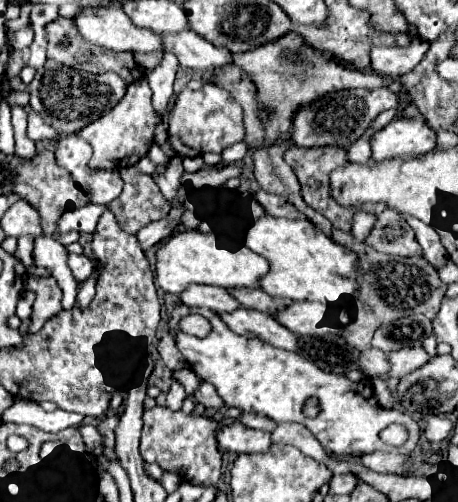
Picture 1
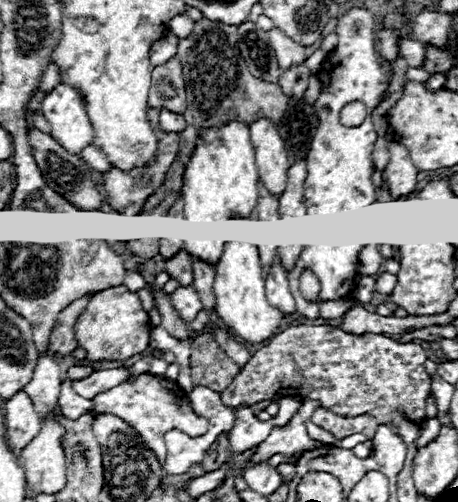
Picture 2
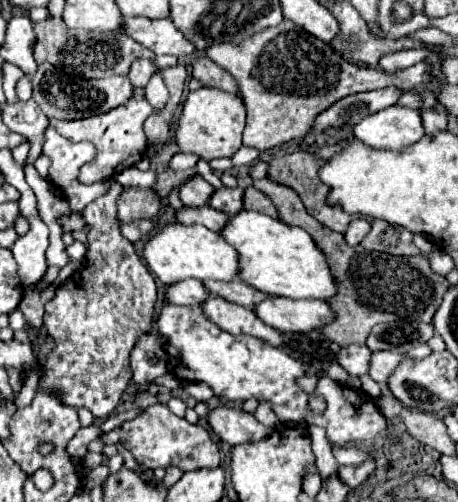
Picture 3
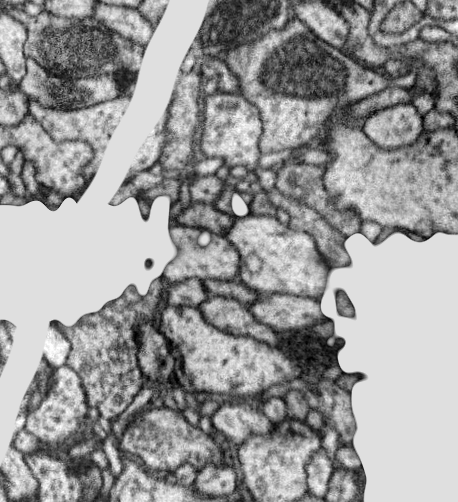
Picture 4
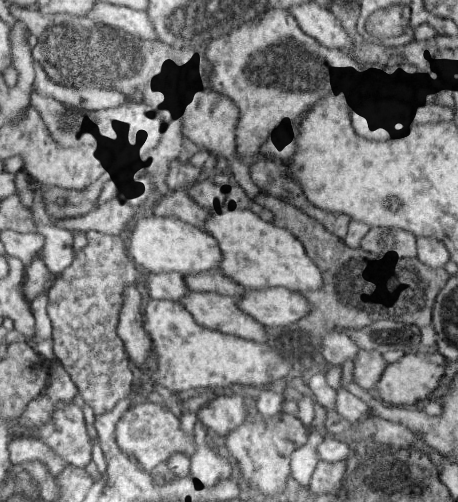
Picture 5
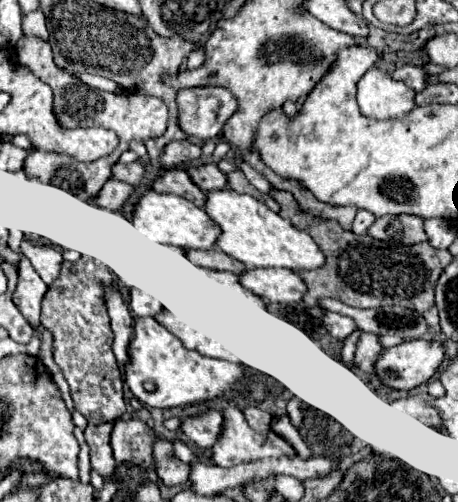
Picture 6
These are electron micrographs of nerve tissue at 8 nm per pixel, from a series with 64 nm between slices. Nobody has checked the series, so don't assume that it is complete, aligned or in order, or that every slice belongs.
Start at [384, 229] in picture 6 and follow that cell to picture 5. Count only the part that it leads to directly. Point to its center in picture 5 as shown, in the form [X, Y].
[392, 243]

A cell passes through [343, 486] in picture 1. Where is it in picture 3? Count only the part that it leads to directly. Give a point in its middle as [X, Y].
[353, 476]

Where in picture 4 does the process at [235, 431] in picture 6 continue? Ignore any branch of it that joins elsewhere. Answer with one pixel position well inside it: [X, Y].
[273, 466]

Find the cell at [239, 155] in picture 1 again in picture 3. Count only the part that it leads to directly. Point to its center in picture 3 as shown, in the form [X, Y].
[246, 156]

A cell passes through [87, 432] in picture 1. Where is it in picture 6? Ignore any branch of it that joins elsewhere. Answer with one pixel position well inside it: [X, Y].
[132, 441]

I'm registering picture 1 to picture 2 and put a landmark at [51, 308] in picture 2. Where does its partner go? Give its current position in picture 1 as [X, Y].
[250, 73]

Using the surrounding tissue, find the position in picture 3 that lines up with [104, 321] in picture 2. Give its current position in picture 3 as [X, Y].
[216, 117]

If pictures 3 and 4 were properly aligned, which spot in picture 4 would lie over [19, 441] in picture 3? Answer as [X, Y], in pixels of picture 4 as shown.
[31, 445]

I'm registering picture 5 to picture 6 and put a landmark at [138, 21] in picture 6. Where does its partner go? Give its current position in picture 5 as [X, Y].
[134, 30]

